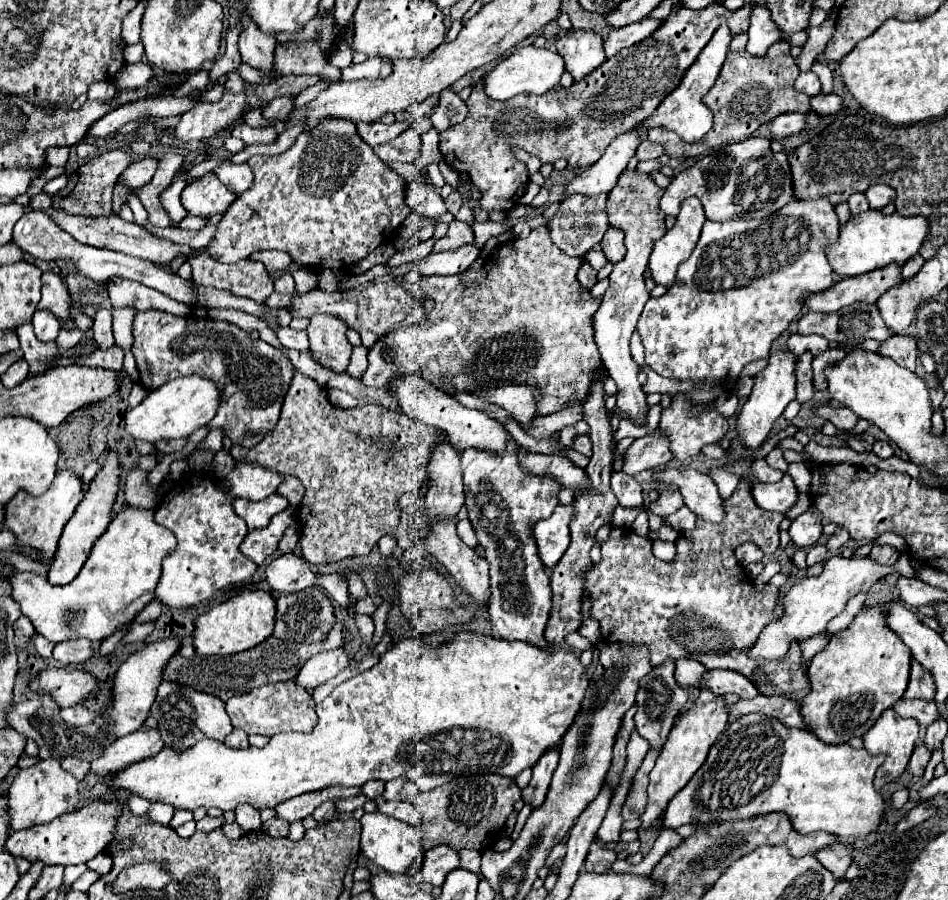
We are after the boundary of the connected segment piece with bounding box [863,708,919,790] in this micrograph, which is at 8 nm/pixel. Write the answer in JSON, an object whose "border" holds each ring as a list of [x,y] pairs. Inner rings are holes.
{"border":[[[893,708],[885,710],[877,724],[873,724],[865,734],[863,734],[863,748],[871,754],[883,754],[885,760],[883,764],[877,768],[877,776],[875,776],[875,788],[881,790],[885,784],[893,782],[895,778],[899,778],[907,764],[909,764],[909,758],[911,758],[911,752],[915,748],[915,742],[917,742],[917,736],[919,736],[919,724],[915,718],[901,718]]]}

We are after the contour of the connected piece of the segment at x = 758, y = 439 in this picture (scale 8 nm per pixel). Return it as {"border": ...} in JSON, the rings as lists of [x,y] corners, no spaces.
{"border":[[[783,332],[783,336],[779,336],[779,340],[775,340],[775,344],[771,346],[771,356],[767,366],[755,376],[755,386],[753,392],[749,396],[749,400],[743,404],[739,416],[737,416],[737,432],[743,438],[747,448],[759,448],[765,440],[765,436],[769,434],[773,422],[783,414],[785,406],[795,400],[795,364],[797,364],[797,356],[787,348],[787,338],[791,336],[791,332]]]}

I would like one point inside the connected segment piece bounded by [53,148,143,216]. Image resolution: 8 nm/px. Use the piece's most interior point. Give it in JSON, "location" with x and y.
{"location":[89,190]}

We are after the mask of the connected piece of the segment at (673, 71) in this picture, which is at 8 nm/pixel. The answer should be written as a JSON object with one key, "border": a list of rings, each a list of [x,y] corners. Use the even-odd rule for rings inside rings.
{"border":[[[711,4],[703,10],[681,8],[671,12],[647,40],[607,58],[603,66],[583,80],[573,82],[569,88],[557,84],[551,92],[535,98],[520,94],[507,102],[495,102],[485,96],[479,80],[465,102],[469,108],[467,118],[439,134],[441,154],[455,172],[465,172],[483,192],[481,206],[487,212],[511,210],[527,188],[527,166],[515,158],[511,148],[519,146],[529,154],[541,156],[543,164],[565,158],[573,168],[593,166],[615,136],[635,130],[679,86],[687,68],[721,24],[729,26],[731,34],[739,34],[749,28],[749,14],[749,6],[735,12],[723,4]]]}

